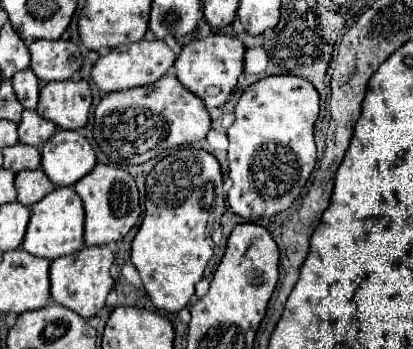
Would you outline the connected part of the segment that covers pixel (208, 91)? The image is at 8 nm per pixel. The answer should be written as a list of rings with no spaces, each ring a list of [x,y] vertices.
[[[209,34],[207,38],[195,40],[181,50],[175,62],[175,70],[179,82],[195,96],[199,96],[207,108],[213,108],[223,106],[227,98],[235,92],[237,80],[243,74],[243,60],[245,60],[245,46],[239,38],[225,34]]]

